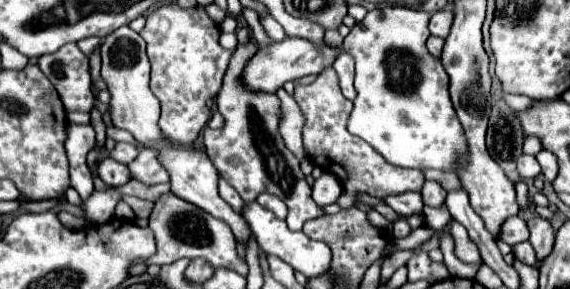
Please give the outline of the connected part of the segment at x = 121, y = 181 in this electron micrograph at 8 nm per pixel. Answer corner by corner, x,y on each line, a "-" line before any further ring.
105,157
105,159
101,159
101,161
97,163
97,175
99,175
109,187
125,185
125,183
131,179
127,165
117,163
117,161
113,161
111,157

